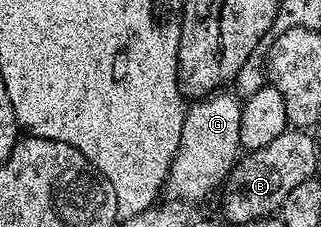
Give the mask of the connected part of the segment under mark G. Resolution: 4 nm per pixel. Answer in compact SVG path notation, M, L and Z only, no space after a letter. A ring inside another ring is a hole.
M223 89L213 95L207 95L205 99L194 101L186 108L186 120L184 129L180 133L180 149L170 166L170 172L166 178L165 194L174 199L183 199L186 203L198 203L213 193L219 185L225 184L229 174L234 170L235 163L240 158L242 146L240 145L240 113L243 100L229 95L229 90Z

